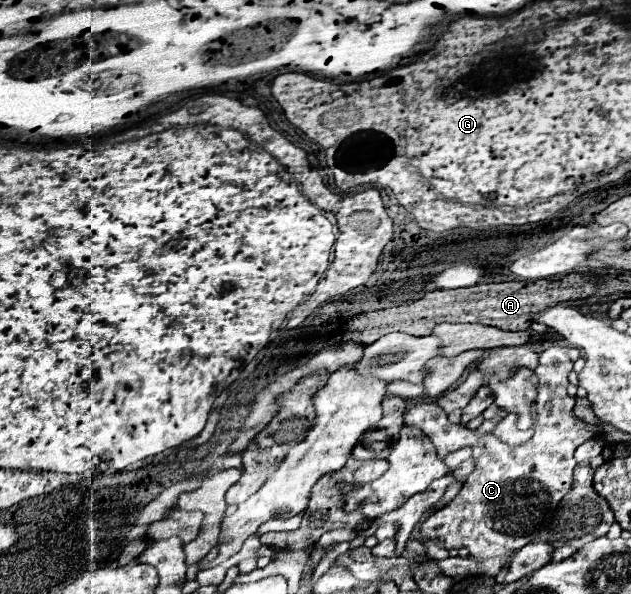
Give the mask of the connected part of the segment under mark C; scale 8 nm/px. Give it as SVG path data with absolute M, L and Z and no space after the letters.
M559 345L549 347L539 355L539 365L535 369L539 379L535 435L523 445L513 447L497 439L493 433L477 435L477 431L467 429L465 425L453 425L437 403L419 403L405 413L405 425L425 431L435 445L439 459L445 459L461 447L471 447L475 461L475 469L463 483L457 499L453 499L453 503L443 507L437 515L425 519L421 527L415 527L411 539L443 539L445 549L467 547L469 553L481 561L519 551L539 535L565 491L571 489L575 449L583 441L601 435L599 425L583 423L573 415L575 399L567 395L567 375L579 355L579 349Z

